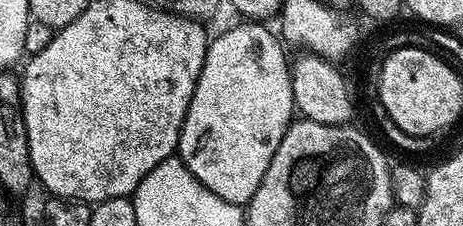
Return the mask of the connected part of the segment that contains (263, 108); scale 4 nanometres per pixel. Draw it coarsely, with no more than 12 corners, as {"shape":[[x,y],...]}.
{"shape":[[240,21],[209,42],[179,158],[247,205],[244,133],[278,123],[281,40]]}

